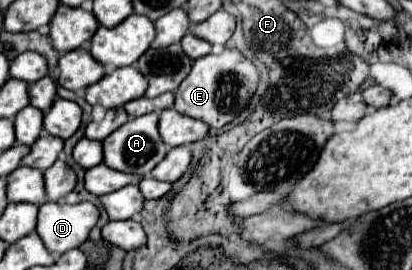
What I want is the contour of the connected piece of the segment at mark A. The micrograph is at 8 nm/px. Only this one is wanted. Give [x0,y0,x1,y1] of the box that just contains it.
[101,113,167,177]

